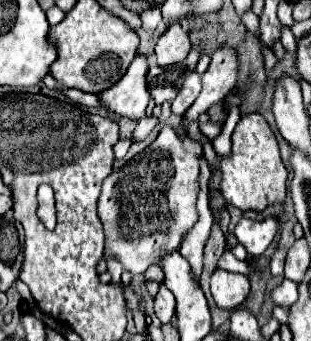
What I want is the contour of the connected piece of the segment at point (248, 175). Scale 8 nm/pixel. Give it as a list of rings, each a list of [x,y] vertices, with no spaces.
[[[251,113],[241,117],[233,131],[233,153],[221,159],[221,171],[221,193],[233,207],[241,211],[263,211],[273,203],[285,203],[289,171],[281,161],[277,139],[263,115]]]

